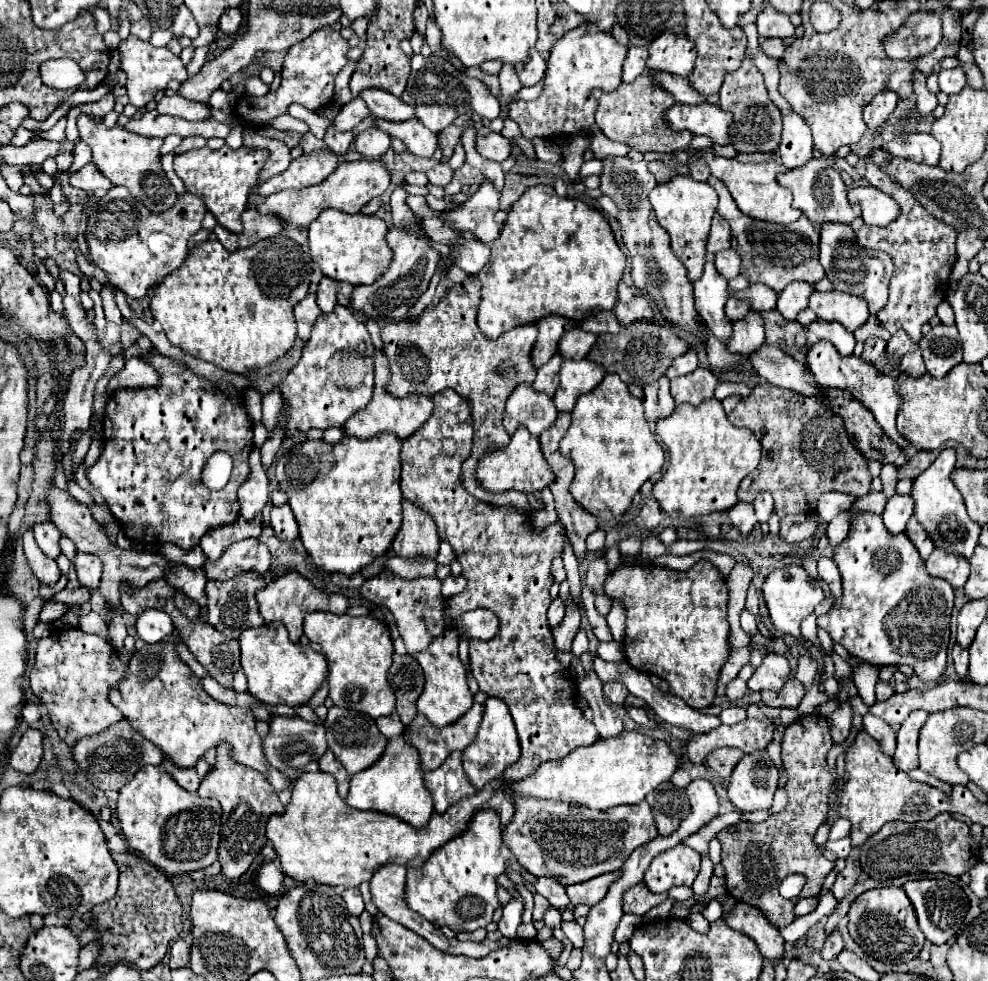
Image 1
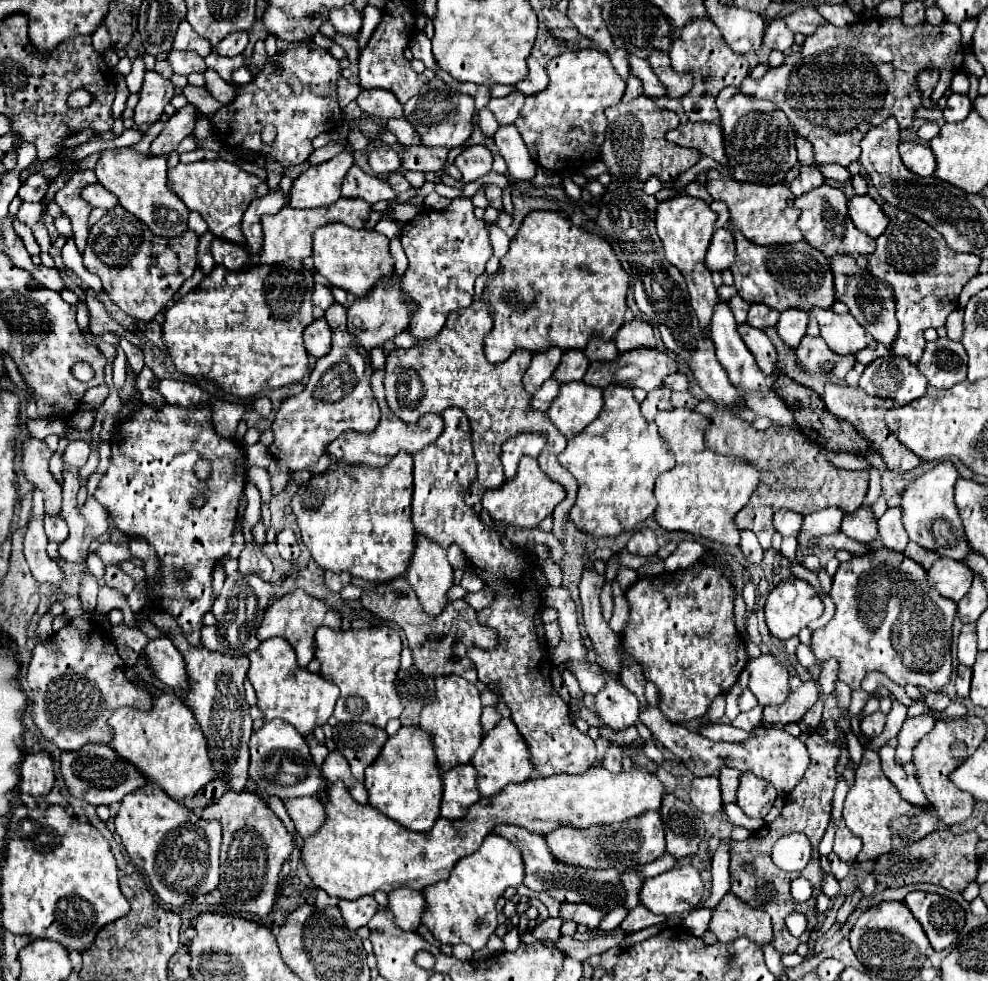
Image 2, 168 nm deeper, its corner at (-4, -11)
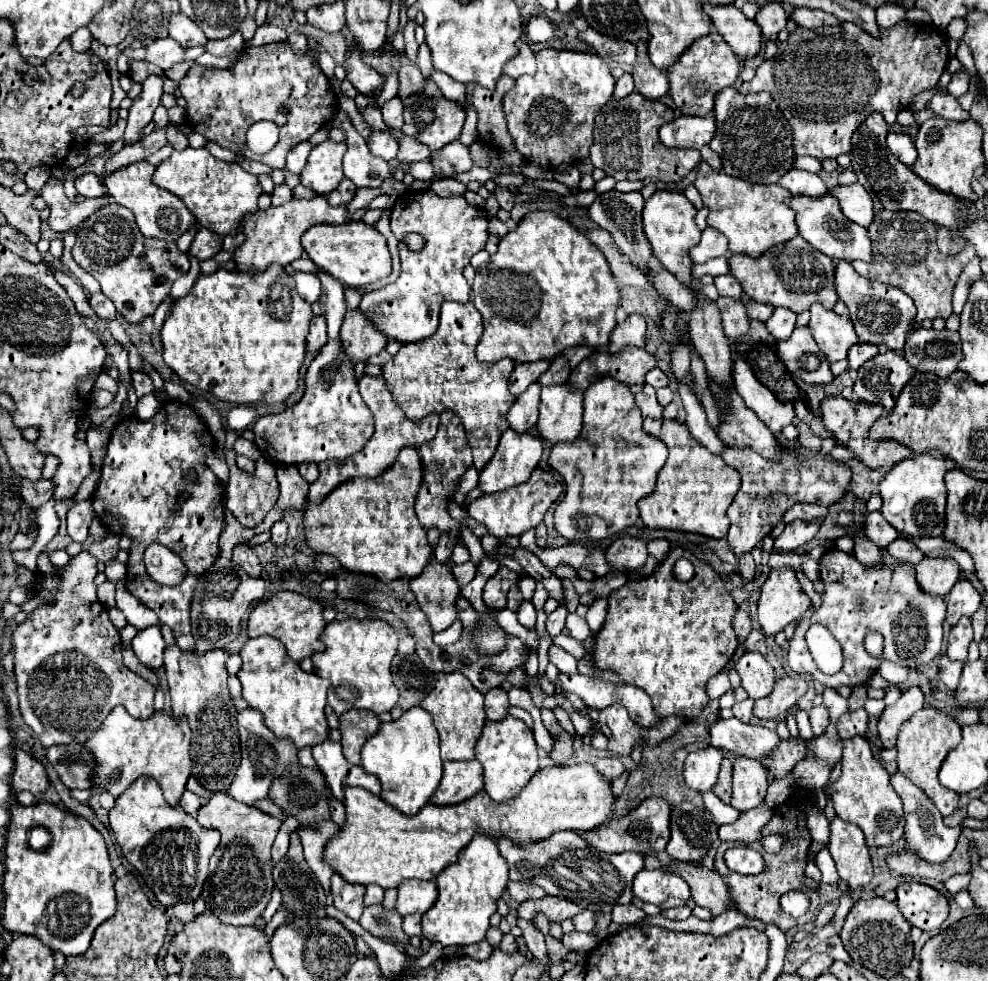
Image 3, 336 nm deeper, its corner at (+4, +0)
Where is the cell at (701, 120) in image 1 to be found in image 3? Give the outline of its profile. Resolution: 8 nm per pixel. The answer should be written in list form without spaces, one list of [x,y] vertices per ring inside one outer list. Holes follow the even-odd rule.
[[[678,116],[674,122],[660,128],[660,142],[668,148],[696,148],[700,150],[704,162],[708,162],[714,172],[720,172],[720,156],[708,146],[714,138],[714,132],[716,124],[712,116]]]

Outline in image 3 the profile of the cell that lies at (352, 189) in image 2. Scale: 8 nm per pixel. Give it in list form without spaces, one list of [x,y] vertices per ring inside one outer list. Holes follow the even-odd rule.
[[[342,180],[340,182],[340,186],[336,188],[336,190],[332,190],[326,198],[328,198],[328,202],[332,204],[332,206],[342,206],[342,204],[348,204],[352,198],[354,198],[354,194],[356,194],[356,186],[350,182],[350,180]]]

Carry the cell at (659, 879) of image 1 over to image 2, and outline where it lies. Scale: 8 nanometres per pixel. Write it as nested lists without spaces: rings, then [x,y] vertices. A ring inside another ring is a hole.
[[[684,865],[646,879],[640,903],[656,915],[686,915],[700,901],[702,893],[704,881],[700,871],[694,865]]]

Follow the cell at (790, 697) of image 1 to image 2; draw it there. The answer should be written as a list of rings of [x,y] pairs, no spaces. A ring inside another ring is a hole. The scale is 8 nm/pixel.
[[[810,679],[810,681],[804,681],[794,693],[788,695],[786,703],[782,705],[768,705],[764,707],[764,715],[762,715],[762,721],[766,723],[798,723],[806,711],[816,703],[818,699],[818,687],[816,687],[816,681]]]

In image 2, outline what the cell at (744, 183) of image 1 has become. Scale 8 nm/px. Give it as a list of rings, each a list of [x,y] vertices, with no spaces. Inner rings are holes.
[[[708,175],[706,189],[714,199],[720,199],[730,209],[730,223],[752,243],[756,245],[774,245],[774,243],[796,243],[802,239],[800,229],[796,225],[798,213],[796,207],[788,205],[794,197],[790,187],[784,183],[762,185],[762,183],[742,183],[736,179],[726,179],[716,175]]]

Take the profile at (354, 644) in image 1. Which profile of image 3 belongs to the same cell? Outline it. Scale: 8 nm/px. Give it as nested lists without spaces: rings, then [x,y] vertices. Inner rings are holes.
[[[334,620],[326,624],[320,640],[326,650],[312,656],[314,670],[320,678],[330,680],[328,704],[336,714],[344,714],[352,708],[366,708],[374,714],[390,712],[398,700],[398,688],[392,682],[390,664],[396,656],[398,636],[396,630],[384,620]]]

